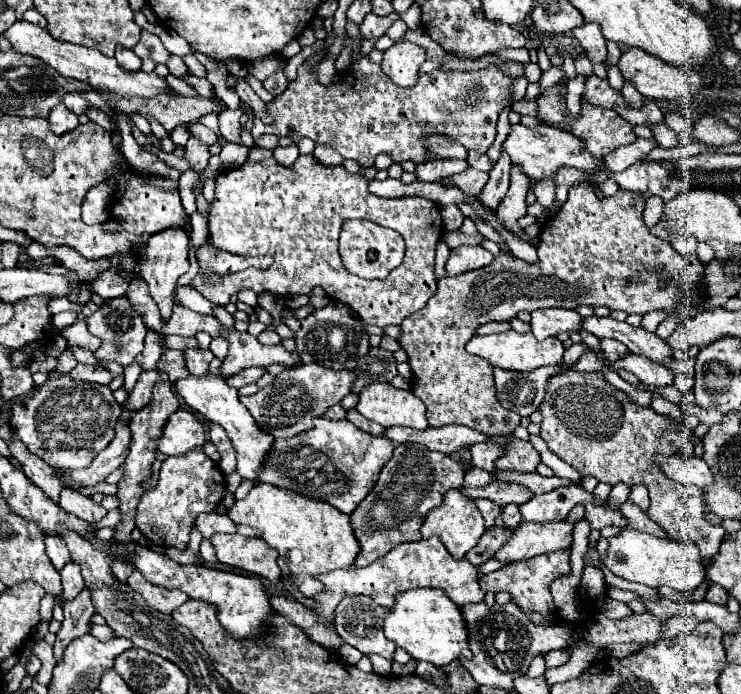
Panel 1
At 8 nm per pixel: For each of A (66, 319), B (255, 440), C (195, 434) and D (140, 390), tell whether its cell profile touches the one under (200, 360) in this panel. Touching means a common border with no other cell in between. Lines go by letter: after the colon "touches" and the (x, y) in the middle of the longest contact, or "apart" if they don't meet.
A: apart
B: touches (199, 377)
C: apart
D: apart

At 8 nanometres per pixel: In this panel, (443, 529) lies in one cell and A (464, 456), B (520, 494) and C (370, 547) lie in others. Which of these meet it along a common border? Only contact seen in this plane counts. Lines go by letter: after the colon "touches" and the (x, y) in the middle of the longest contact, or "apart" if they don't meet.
A: apart
B: touches (465, 496)
C: touches (435, 509)

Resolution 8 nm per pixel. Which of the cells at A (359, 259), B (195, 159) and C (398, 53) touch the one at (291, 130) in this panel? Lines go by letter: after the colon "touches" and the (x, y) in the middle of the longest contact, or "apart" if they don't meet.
A: apart
B: apart
C: touches (396, 83)

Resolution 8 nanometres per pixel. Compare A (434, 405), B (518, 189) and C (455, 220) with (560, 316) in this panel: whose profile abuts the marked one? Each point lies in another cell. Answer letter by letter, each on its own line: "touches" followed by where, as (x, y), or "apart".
A: touches (553, 307)
B: apart
C: apart

